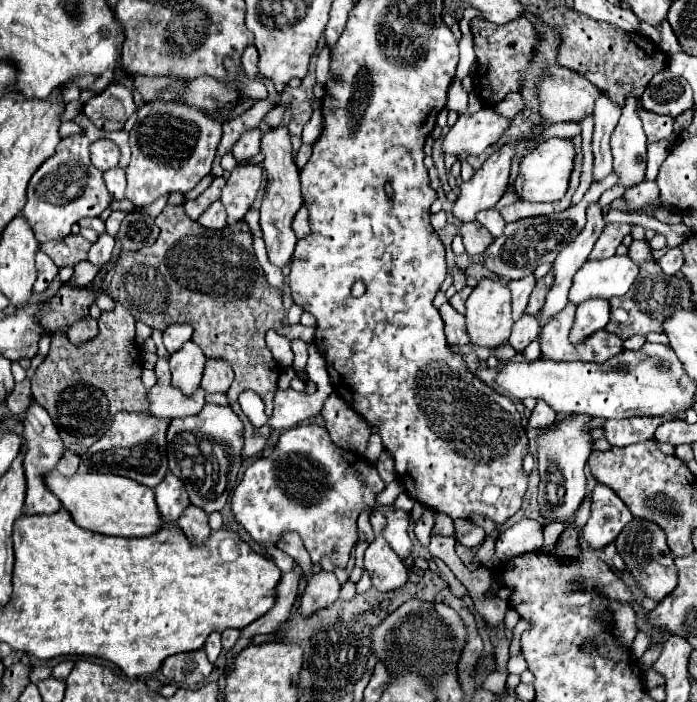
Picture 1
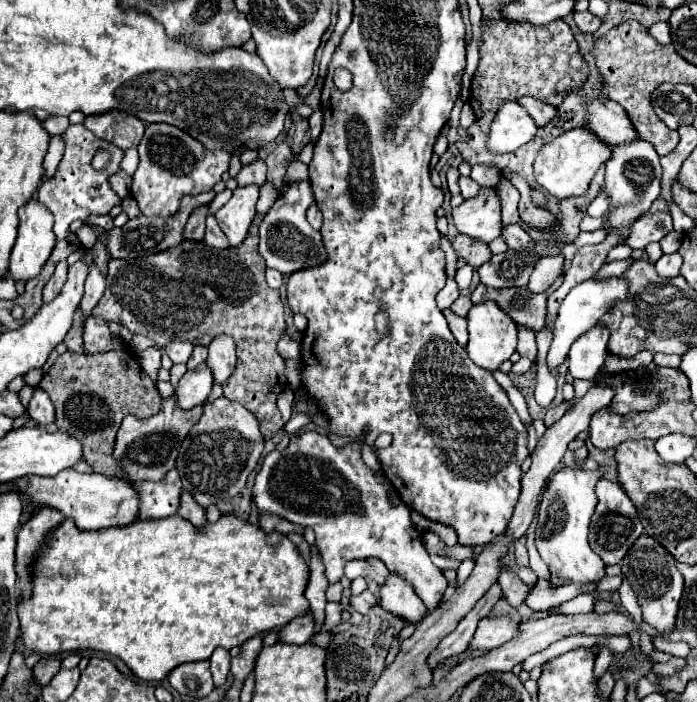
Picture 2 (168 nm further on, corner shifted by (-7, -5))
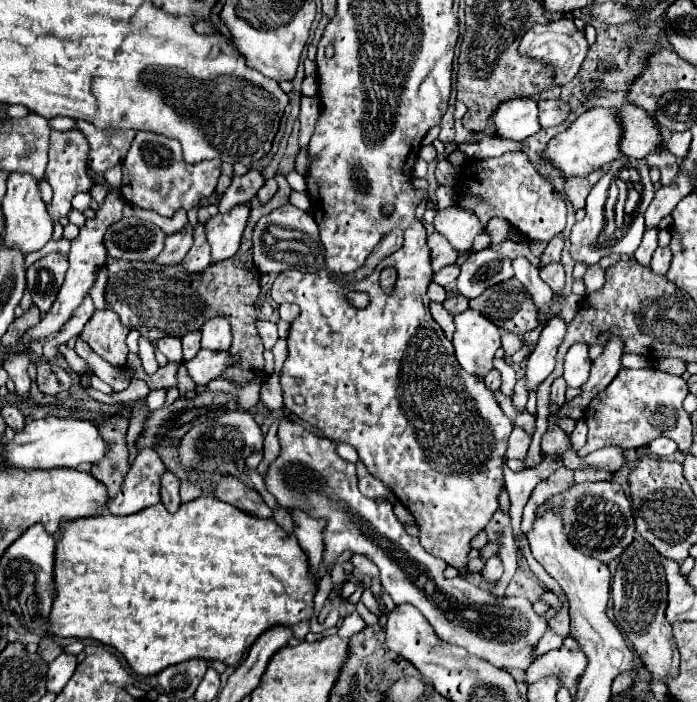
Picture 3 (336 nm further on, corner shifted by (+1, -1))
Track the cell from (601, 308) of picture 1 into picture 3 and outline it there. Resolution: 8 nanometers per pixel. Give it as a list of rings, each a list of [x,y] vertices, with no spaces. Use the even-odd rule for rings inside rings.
[[[574,344],[568,350],[566,362],[564,362],[564,380],[568,382],[568,386],[572,386],[572,388],[584,386],[590,376],[590,366],[592,366],[592,362],[588,358],[588,346]]]

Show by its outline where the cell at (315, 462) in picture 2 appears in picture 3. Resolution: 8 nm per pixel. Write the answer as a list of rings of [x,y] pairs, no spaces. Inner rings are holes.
[[[282,418],[278,424],[278,440],[280,440],[282,454],[268,468],[268,474],[264,478],[266,488],[282,508],[288,508],[288,510],[300,508],[300,510],[308,512],[310,516],[326,520],[326,528],[324,528],[324,564],[326,566],[332,564],[344,550],[352,550],[352,552],[360,552],[360,554],[368,556],[378,566],[382,588],[390,594],[390,598],[396,604],[416,606],[422,612],[422,616],[432,624],[432,628],[436,630],[440,640],[462,646],[468,654],[478,656],[478,658],[494,664],[496,668],[502,668],[502,670],[516,668],[516,670],[524,670],[524,672],[528,670],[528,666],[536,658],[536,652],[534,652],[536,644],[548,630],[546,620],[534,612],[532,602],[528,598],[494,596],[490,590],[478,588],[460,576],[448,580],[444,576],[444,568],[446,568],[444,562],[432,558],[432,554],[422,550],[418,538],[412,538],[406,534],[404,526],[400,524],[400,520],[396,518],[396,514],[392,510],[392,504],[386,500],[380,502],[380,500],[366,498],[358,490],[356,466],[342,460],[336,454],[336,450],[334,450],[336,444],[332,440],[310,432],[302,424],[296,424],[288,418]]]

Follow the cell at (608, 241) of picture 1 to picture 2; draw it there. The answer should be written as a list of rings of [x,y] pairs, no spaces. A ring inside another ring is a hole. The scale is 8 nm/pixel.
[[[656,212],[654,216],[642,216],[632,224],[626,244],[630,248],[646,248],[650,242],[662,240],[672,230],[674,230],[672,218],[668,212]]]

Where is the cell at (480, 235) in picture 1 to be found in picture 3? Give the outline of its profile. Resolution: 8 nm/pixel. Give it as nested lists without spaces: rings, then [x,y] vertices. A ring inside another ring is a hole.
[[[436,232],[428,234],[426,242],[428,242],[428,248],[430,248],[430,260],[432,260],[432,270],[434,272],[438,272],[440,268],[456,262],[458,252],[452,250],[448,246],[448,242],[444,242],[444,238],[440,238],[440,234],[436,234]]]

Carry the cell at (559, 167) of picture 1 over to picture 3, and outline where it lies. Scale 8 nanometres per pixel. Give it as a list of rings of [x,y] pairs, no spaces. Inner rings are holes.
[[[596,106],[582,116],[578,116],[568,130],[552,138],[546,146],[544,158],[560,168],[566,178],[570,176],[586,176],[596,168],[602,168],[604,164],[612,164],[620,158],[620,140],[622,140],[622,120],[620,120],[620,108],[602,108]]]

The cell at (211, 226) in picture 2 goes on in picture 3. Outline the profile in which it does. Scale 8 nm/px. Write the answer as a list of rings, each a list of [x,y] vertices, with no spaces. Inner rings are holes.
[[[198,224],[194,228],[194,244],[192,244],[190,252],[186,254],[186,258],[182,260],[182,266],[190,274],[200,274],[210,266],[210,250],[208,250],[208,242],[204,238],[202,224]]]

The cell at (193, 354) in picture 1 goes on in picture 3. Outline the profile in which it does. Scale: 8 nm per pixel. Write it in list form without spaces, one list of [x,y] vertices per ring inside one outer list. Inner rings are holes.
[[[188,332],[186,336],[182,336],[182,352],[184,352],[184,360],[190,360],[198,354],[200,350],[200,332]]]

